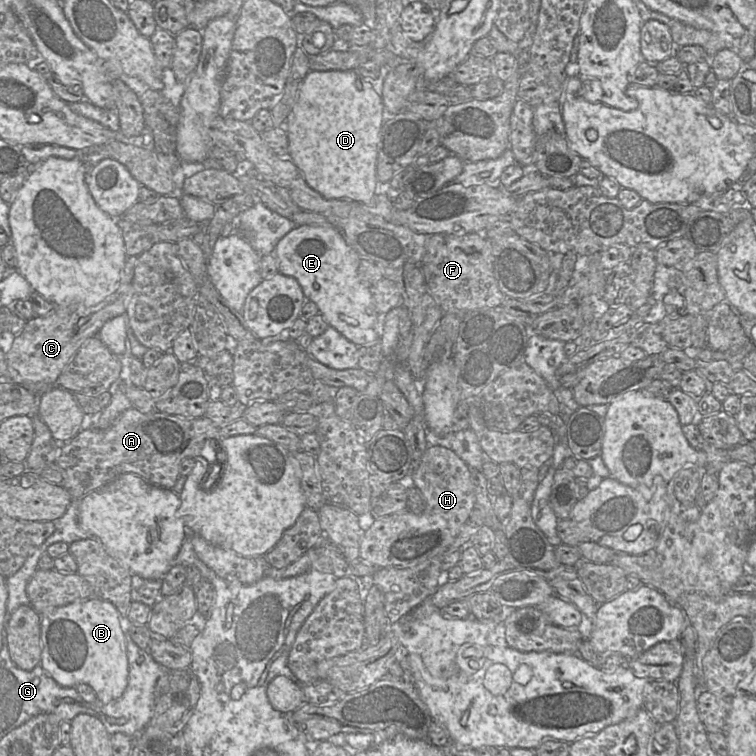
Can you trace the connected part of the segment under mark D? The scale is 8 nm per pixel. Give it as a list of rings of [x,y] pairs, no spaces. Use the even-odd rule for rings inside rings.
[[[355,70],[310,71],[302,81],[295,104],[283,125],[288,136],[290,160],[302,173],[306,183],[323,198],[369,204],[375,196],[378,182],[376,177],[378,144],[381,140],[381,129],[385,121],[387,121],[387,113],[381,96],[375,91],[372,83],[364,77],[361,77]]]

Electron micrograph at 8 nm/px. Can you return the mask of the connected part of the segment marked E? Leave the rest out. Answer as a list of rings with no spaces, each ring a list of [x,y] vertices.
[[[301,225],[286,234],[274,250],[279,273],[295,278],[306,300],[314,302],[328,326],[357,346],[372,346],[381,339],[375,331],[379,316],[371,287],[359,276],[361,257],[334,227]]]

